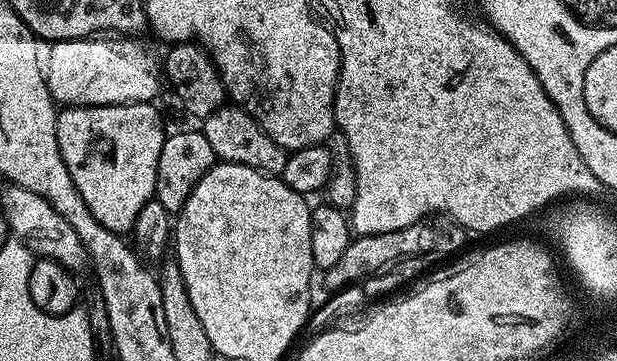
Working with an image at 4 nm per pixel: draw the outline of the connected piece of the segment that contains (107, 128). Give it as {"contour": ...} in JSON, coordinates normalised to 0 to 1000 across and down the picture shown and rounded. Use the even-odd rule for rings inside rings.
{"contour":[[[250,288],[118,291],[92,324],[92,385],[105,463],[118,485],[131,551],[151,584],[151,607],[194,651],[214,643],[230,576],[251,540],[254,440],[267,377],[264,324]]]}

